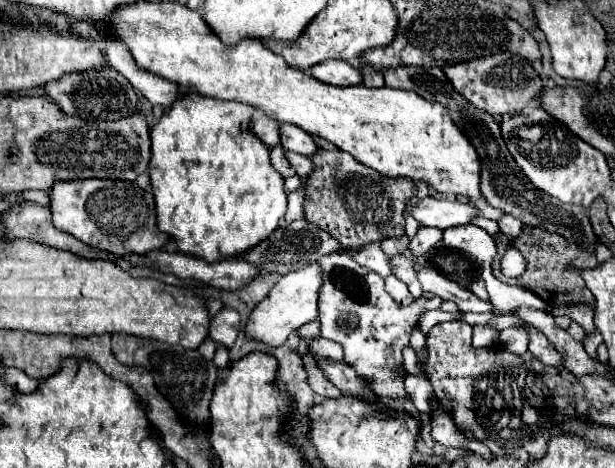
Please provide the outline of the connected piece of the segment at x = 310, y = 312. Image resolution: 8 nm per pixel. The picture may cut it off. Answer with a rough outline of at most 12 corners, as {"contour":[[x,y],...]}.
{"contour":[[321,266],[281,276],[247,336],[281,346],[317,318]]}

